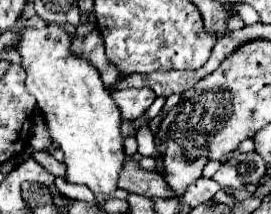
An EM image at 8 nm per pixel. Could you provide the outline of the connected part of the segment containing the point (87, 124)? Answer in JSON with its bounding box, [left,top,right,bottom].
[17,16,125,198]

